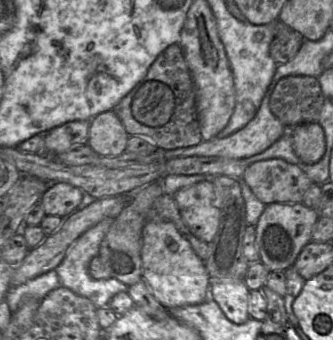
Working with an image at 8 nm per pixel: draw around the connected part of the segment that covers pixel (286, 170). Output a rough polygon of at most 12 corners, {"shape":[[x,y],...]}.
{"shape":[[283,159],[242,179],[265,205],[301,203],[313,183]]}

